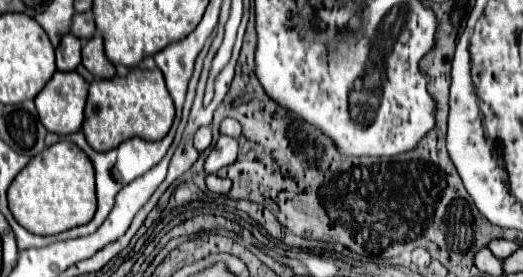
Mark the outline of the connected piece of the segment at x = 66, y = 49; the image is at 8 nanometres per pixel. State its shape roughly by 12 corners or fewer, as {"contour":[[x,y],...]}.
{"contour":[[64,34],[56,48],[58,70],[76,70],[82,42]]}

